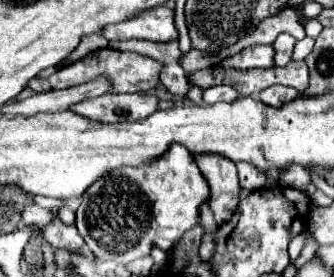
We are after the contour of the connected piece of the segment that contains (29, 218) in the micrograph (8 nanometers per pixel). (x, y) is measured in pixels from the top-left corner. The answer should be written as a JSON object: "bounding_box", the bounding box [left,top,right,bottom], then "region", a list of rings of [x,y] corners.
{"bounding_box":[22,205,52,229],"region":[[[30,205],[28,209],[24,209],[22,213],[22,225],[38,225],[40,229],[48,223],[52,223],[52,211],[48,209],[42,209],[38,205]]]}

